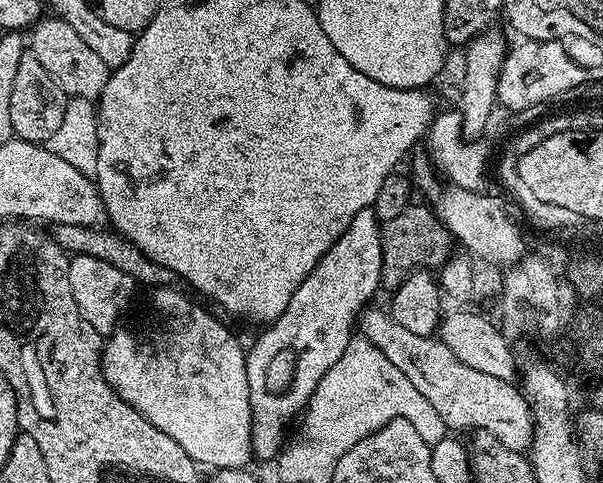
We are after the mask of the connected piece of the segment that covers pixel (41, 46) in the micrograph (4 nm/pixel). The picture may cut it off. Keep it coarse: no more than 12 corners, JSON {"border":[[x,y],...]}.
{"border":[[42,19],[31,50],[66,97],[96,101],[111,69],[67,22]]}

